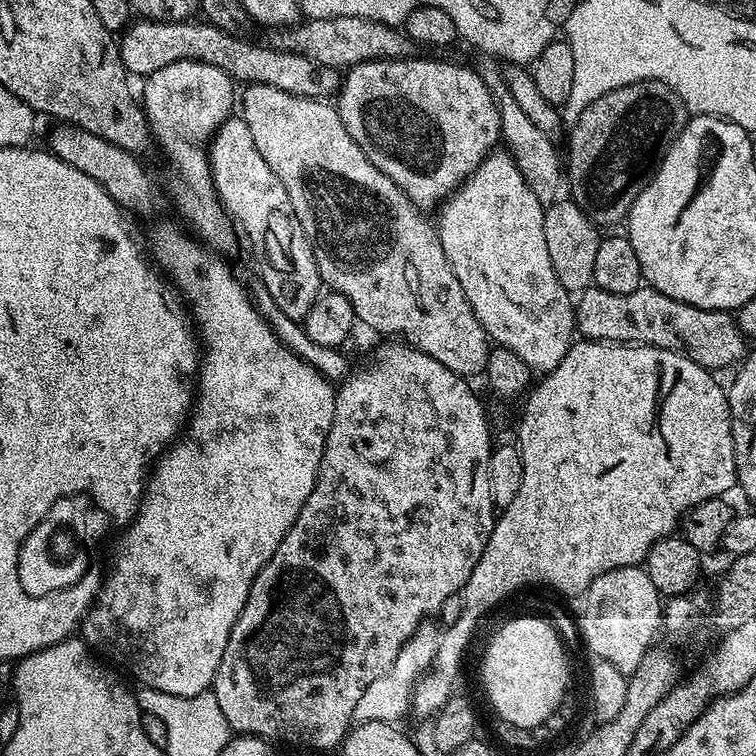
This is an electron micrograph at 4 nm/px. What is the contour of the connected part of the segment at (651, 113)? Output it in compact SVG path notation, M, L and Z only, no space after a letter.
M643 80L642 82L634 82L622 86L618 90L610 90L610 94L602 94L602 98L598 98L598 102L590 102L590 106L586 106L586 110L582 110L582 114L578 118L576 124L571 125L568 136L568 160L566 156L566 188L569 188L570 199L579 206L588 217L591 218L593 224L597 226L605 226L604 224L616 224L627 217L628 212L632 209L632 204L638 198L638 194L642 194L642 190L654 178L656 167L660 164L660 159L666 154L666 150L676 141L676 135L680 133L688 125L690 113L688 107L684 104L684 100L674 90L670 90L670 86L666 86L657 80Z

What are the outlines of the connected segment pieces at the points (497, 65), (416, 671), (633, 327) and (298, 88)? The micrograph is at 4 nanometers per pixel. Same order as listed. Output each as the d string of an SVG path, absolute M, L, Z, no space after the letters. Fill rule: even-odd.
M479 53L475 58L472 67L482 78L482 82L486 82L491 96L496 100L503 143L512 153L519 172L526 178L527 185L530 186L530 190L534 191L534 196L538 198L540 204L545 206L551 204L559 197L558 190L562 188L562 160L561 157L559 160L556 148L551 142L553 139L536 128L534 122L528 119L516 103L503 78L502 66L498 59L484 53Z
M432 622L420 624L418 630L414 630L414 634L410 634L410 638L402 646L402 650L398 650L398 658L394 658L394 666L390 666L390 670L386 670L386 674L382 674L382 678L374 678L374 682L370 682L370 686L366 686L362 698L354 706L356 724L366 722L396 724L404 715L409 715L414 686L432 665L432 659L438 650L441 629L435 623L433 624Z
M595 286L585 288L575 301L574 311L576 332L586 340L668 348L698 358L702 367L709 370L731 369L746 355L746 337L740 331L735 315L683 304L651 286L641 286L630 294L610 294Z
M136 18L124 29L118 43L124 67L137 78L154 74L154 70L162 70L162 66L170 66L170 62L201 60L210 66L218 66L218 70L231 76L233 81L240 83L241 80L241 85L244 86L250 84L278 86L278 90L286 90L286 94L315 100L332 98L339 93L342 76L337 69L322 66L300 54L286 52L278 46L263 48L260 44L251 44L250 41L239 40L238 37L239 35L196 18L186 20Z

